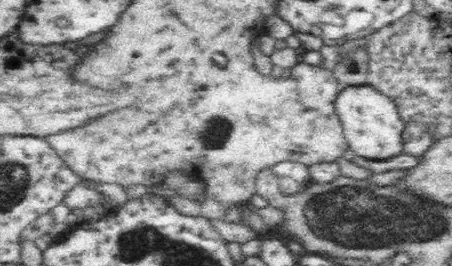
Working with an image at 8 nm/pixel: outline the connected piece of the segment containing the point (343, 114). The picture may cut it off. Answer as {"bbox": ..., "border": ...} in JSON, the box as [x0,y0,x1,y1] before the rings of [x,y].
{"bbox":[336,85,406,161],"border":[[[370,85],[342,88],[338,100],[336,114],[342,121],[351,155],[372,161],[388,161],[404,154],[402,135],[406,122],[401,119],[394,100]]]}

